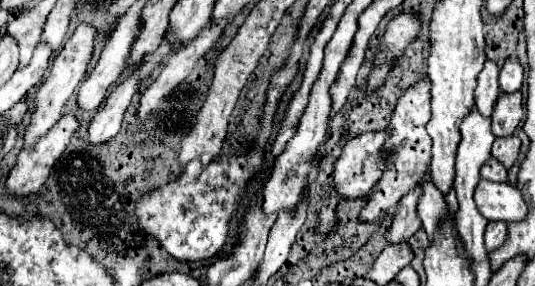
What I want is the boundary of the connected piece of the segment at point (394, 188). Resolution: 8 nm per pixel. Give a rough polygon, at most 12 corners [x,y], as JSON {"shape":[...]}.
{"shape":[[424,77],[398,99],[390,165],[368,193],[362,221],[378,221],[430,175]]}

